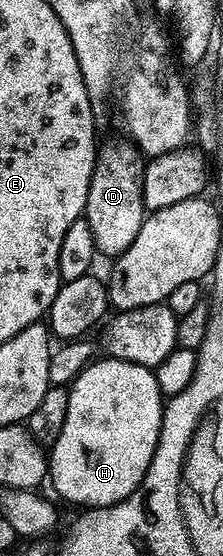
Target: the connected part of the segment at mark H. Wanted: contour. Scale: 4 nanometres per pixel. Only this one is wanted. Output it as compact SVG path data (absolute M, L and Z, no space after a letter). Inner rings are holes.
M102 357L94 363L88 362L70 380L69 390L67 392L67 408L65 409L65 417L61 425L61 433L55 438L54 443L49 447L49 483L55 486L55 491L63 499L68 499L71 503L80 503L80 508L90 509L93 507L112 507L115 503L119 503L122 499L127 499L143 482L145 473L151 464L151 458L155 452L155 446L159 440L159 426L163 420L163 408L165 406L164 396L159 393L159 386L155 381L154 370L150 367L142 367L136 363L129 361L121 361L110 357Z

